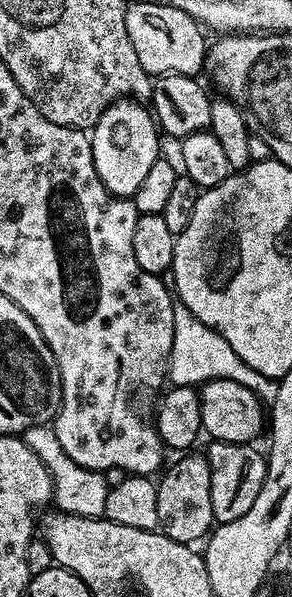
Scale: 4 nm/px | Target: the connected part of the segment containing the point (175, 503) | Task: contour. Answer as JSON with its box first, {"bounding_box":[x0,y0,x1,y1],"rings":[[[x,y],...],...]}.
{"bounding_box":[156,451,215,543],"rings":[[[189,451],[178,457],[181,458],[173,466],[170,464],[160,474],[161,481],[156,482],[159,529],[165,536],[176,541],[197,543],[197,540],[200,542],[215,525],[211,511],[211,467],[205,456],[197,451]]]}

